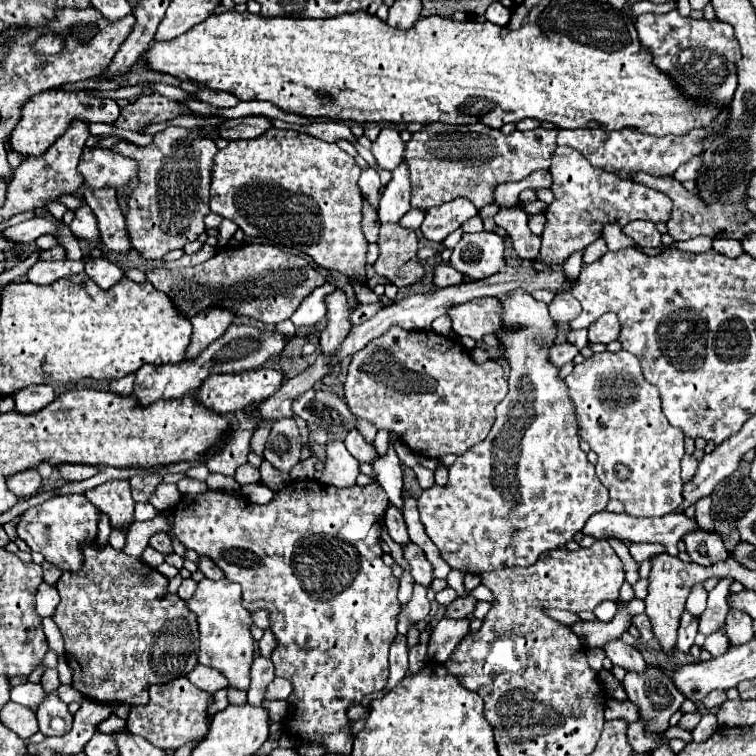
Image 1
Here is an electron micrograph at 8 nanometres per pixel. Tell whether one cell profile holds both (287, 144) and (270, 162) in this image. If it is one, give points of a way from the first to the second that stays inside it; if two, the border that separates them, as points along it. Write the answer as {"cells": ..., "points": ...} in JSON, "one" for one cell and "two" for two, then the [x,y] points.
{"cells":"one","points":[[276,160]]}

